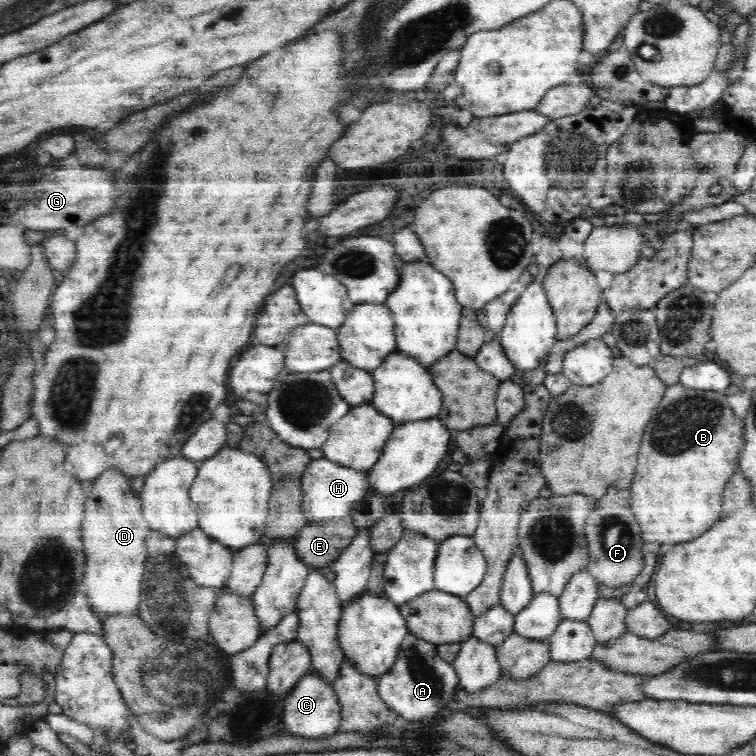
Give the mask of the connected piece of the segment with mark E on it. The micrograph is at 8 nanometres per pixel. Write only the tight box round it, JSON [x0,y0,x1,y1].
[295,516,358,570]

